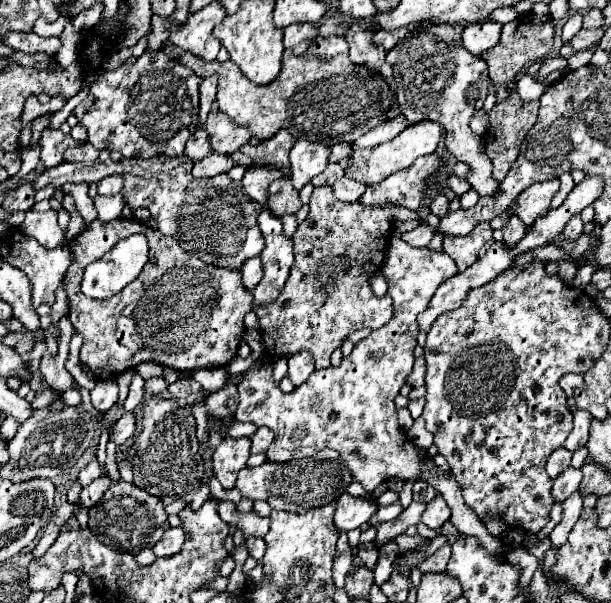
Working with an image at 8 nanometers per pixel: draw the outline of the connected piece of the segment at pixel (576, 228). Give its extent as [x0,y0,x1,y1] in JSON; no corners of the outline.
[562,216,582,242]

